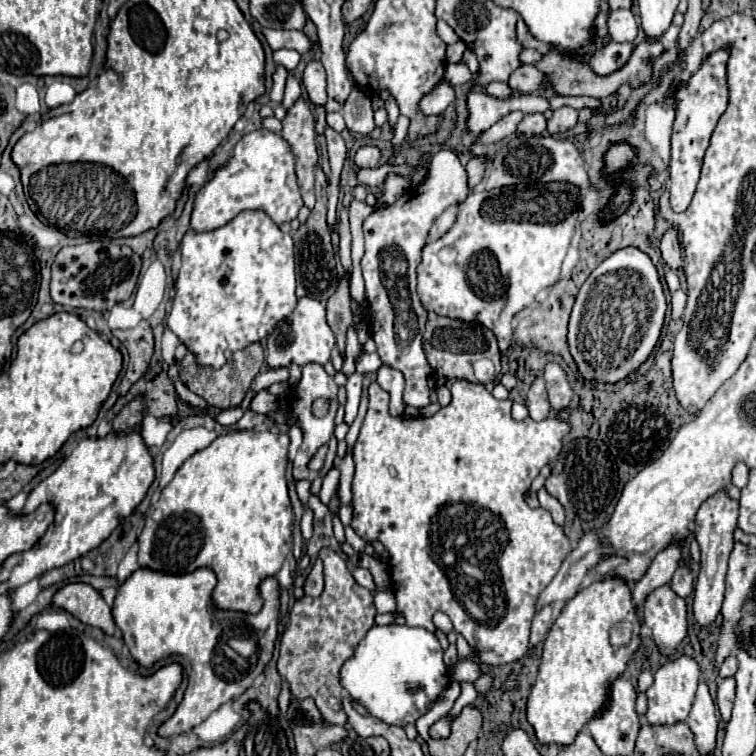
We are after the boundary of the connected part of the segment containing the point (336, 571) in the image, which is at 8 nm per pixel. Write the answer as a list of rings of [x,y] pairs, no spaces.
[[[330,548],[320,550],[324,562],[324,592],[318,598],[302,596],[290,610],[290,622],[280,640],[278,672],[282,680],[290,684],[290,692],[296,698],[314,698],[322,716],[330,724],[346,724],[346,712],[342,710],[342,684],[340,668],[354,654],[358,642],[374,626],[376,608],[372,604],[370,590],[356,584],[346,562]]]

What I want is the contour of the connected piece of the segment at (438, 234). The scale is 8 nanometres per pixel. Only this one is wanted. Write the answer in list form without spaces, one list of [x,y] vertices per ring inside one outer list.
[[[458,204],[450,206],[450,208],[434,222],[434,226],[430,228],[430,240],[432,240],[432,242],[438,240],[438,238],[442,238],[442,236],[450,230],[450,226],[452,226],[454,220],[456,220],[456,212],[458,212]]]

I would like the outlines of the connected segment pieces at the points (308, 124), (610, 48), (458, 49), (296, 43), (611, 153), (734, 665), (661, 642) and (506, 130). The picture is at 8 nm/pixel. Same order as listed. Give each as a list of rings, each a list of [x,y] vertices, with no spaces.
[[[300,98],[284,118],[284,140],[292,146],[296,156],[296,176],[298,186],[304,198],[304,204],[312,208],[316,204],[314,198],[314,168],[318,164],[316,152],[316,132],[314,132],[314,114],[310,106]]]
[[[612,42],[612,44],[604,46],[602,50],[594,52],[588,64],[590,64],[590,68],[592,68],[596,74],[608,76],[608,74],[616,72],[618,68],[622,68],[622,66],[628,62],[632,50],[634,50],[634,44],[632,44],[632,42],[630,42],[630,44]]]
[[[464,42],[450,44],[450,46],[446,48],[446,62],[450,62],[450,64],[452,64],[452,62],[460,62],[464,50],[466,50],[466,44],[464,44]]]
[[[264,28],[262,30],[266,42],[270,44],[272,50],[296,50],[298,54],[306,54],[310,50],[310,40],[306,38],[304,32],[298,30],[274,30],[274,28]]]
[[[616,144],[606,152],[606,172],[616,172],[620,168],[626,168],[636,158],[634,150],[628,144]]]
[[[732,654],[732,656],[728,656],[728,658],[724,660],[724,664],[720,666],[720,670],[718,670],[718,676],[720,676],[720,678],[734,676],[734,674],[736,674],[736,670],[738,670],[738,660],[736,660],[736,656]]]
[[[662,586],[648,596],[642,614],[660,654],[676,654],[682,640],[688,636],[686,602],[676,596],[670,586]]]
[[[512,112],[508,116],[504,116],[500,122],[496,122],[492,128],[488,128],[486,132],[480,134],[480,142],[482,144],[492,144],[492,142],[498,142],[510,134],[516,132],[516,126],[520,124],[520,120],[524,118],[522,112]]]

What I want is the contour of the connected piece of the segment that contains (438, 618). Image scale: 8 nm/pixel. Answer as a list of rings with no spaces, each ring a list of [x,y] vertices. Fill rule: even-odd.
[[[436,612],[433,616],[433,623],[444,634],[450,634],[452,632],[452,622],[450,622],[450,618],[444,612]]]

